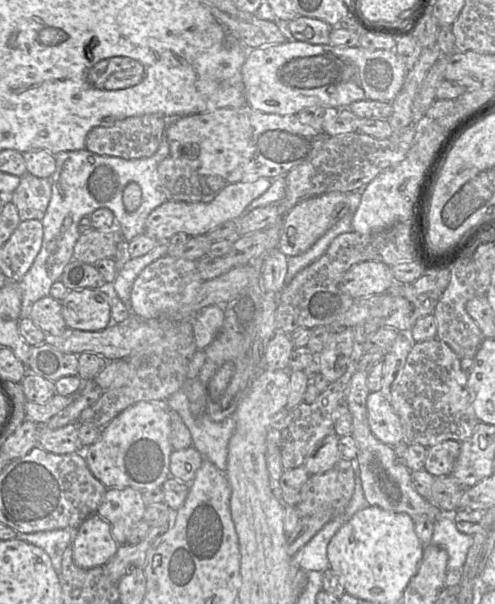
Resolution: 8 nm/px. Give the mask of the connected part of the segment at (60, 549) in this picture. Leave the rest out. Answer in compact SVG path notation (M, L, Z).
M57 529L57 530L42 531L42 532L35 532L35 533L18 532L16 539L25 541L27 543L42 548L49 555L53 568L58 574L60 580L63 553L66 550L67 546L73 542L76 530L77 529Z

